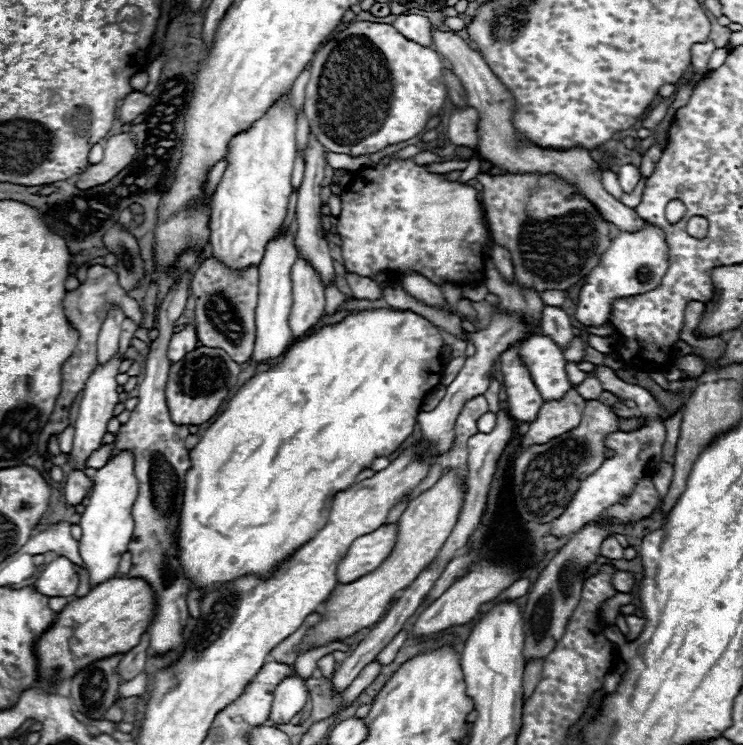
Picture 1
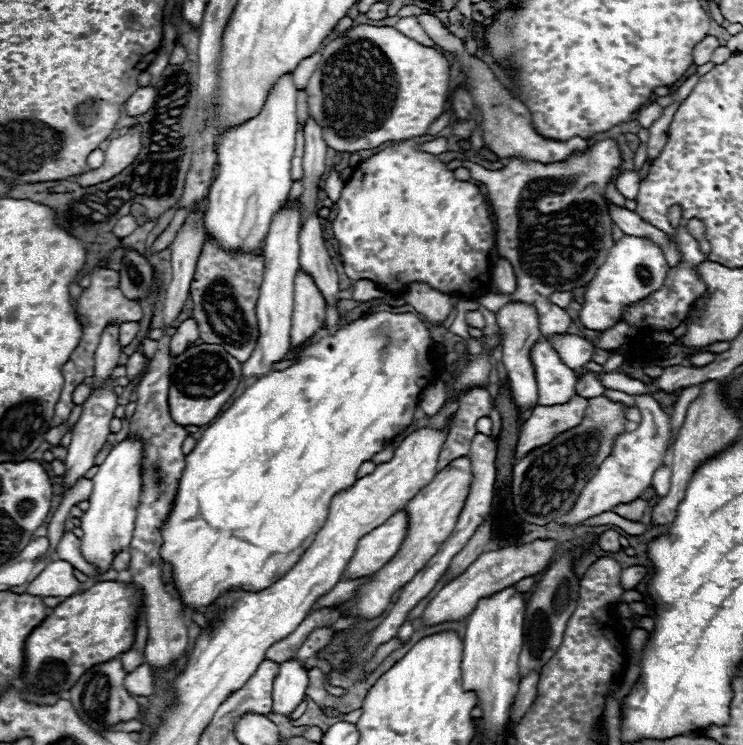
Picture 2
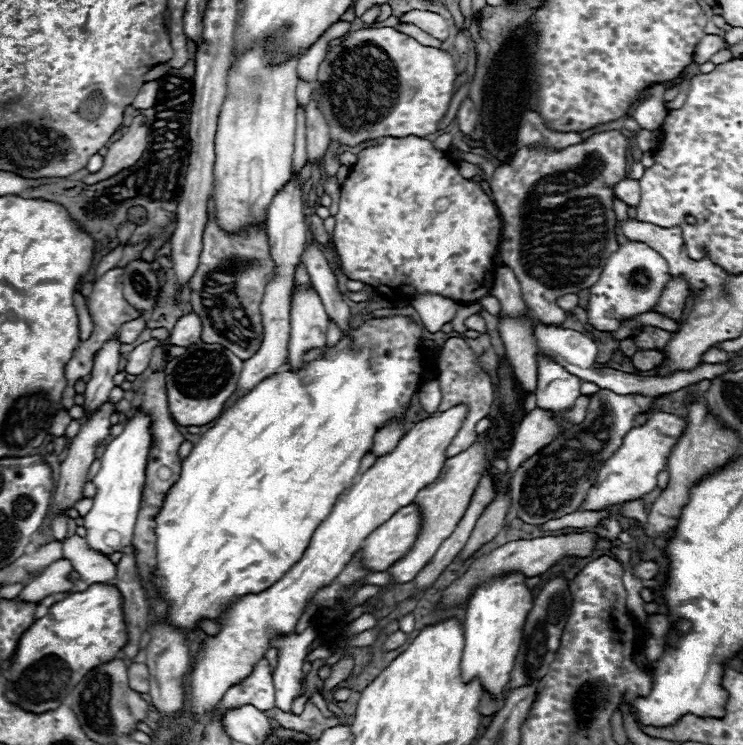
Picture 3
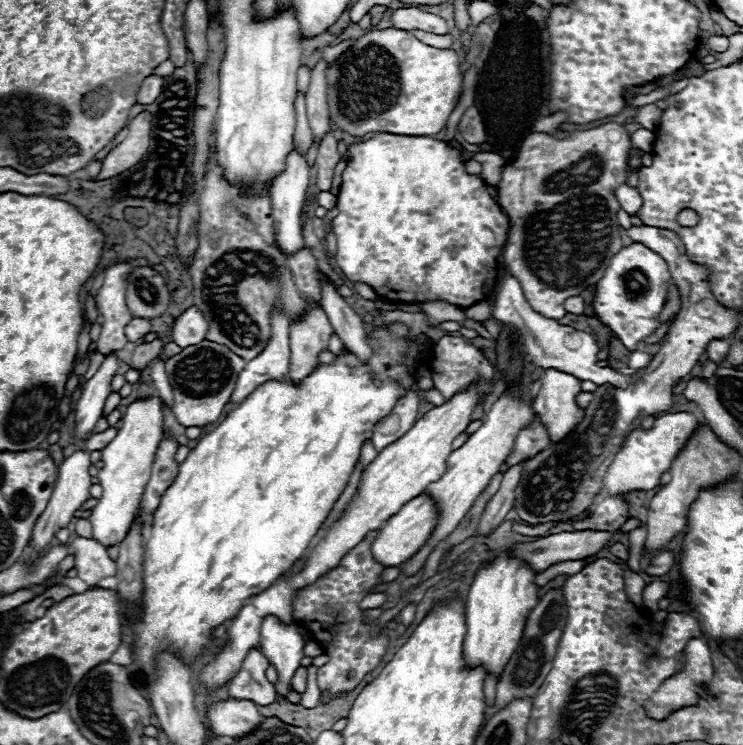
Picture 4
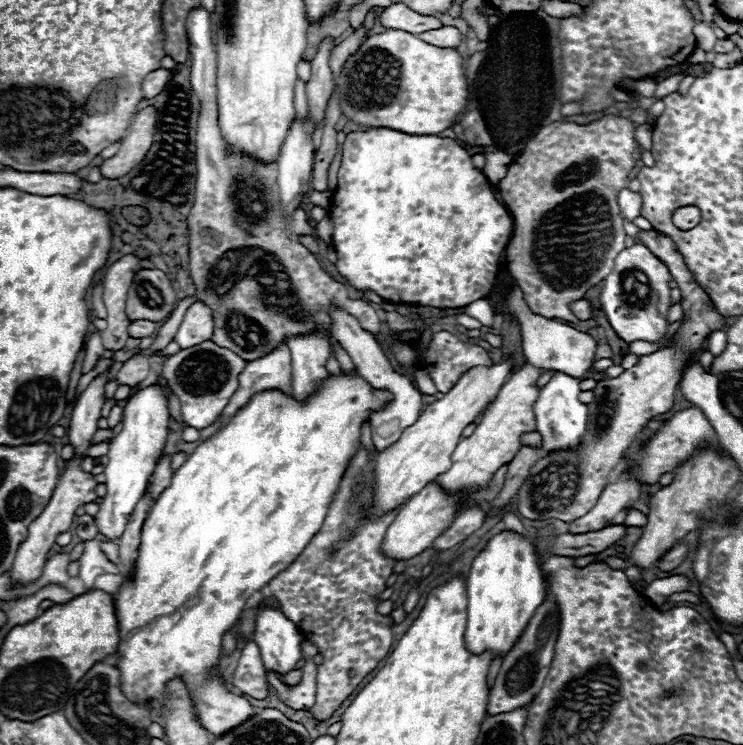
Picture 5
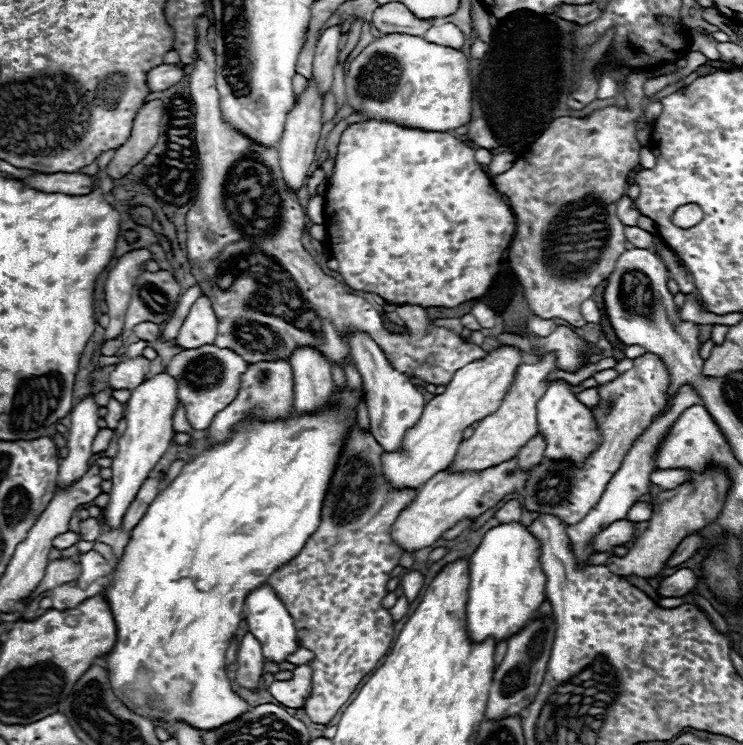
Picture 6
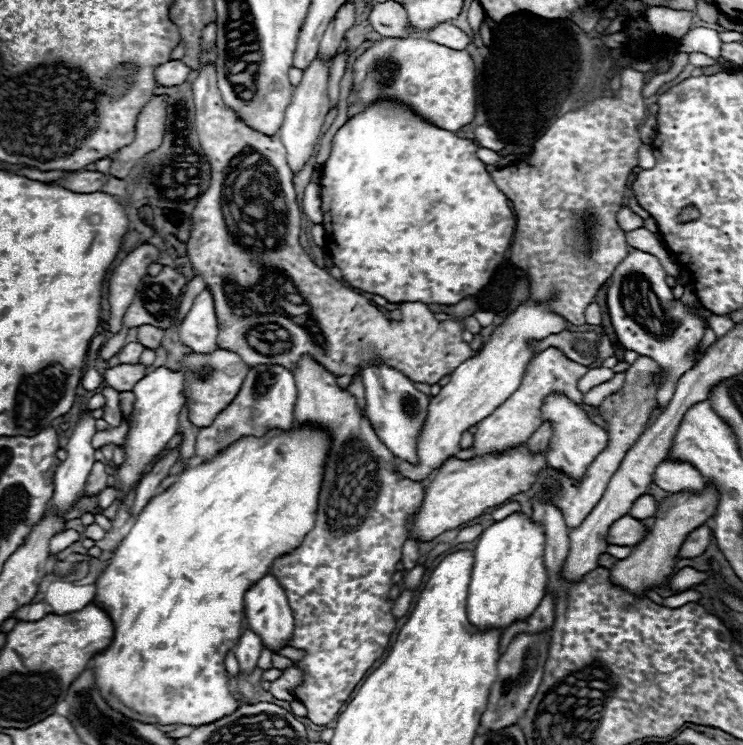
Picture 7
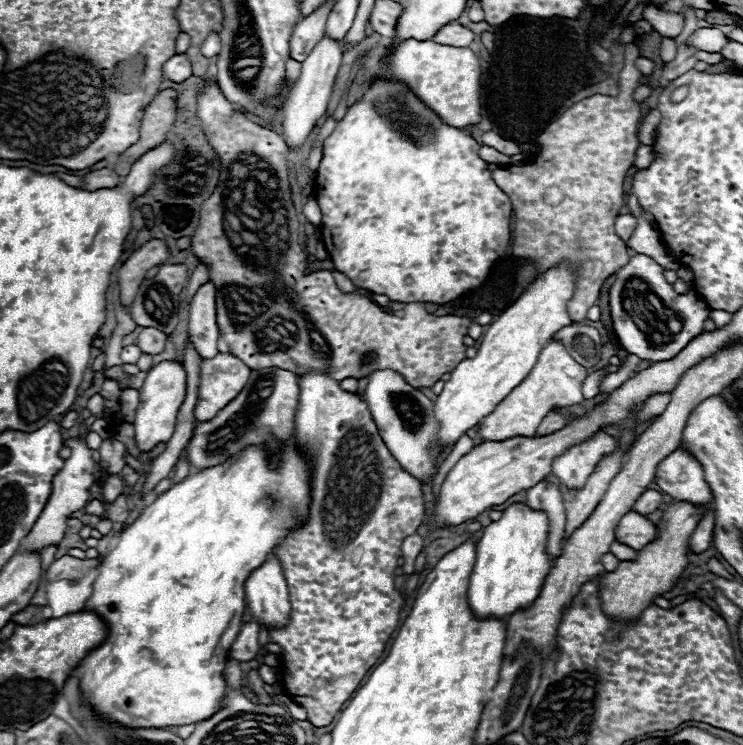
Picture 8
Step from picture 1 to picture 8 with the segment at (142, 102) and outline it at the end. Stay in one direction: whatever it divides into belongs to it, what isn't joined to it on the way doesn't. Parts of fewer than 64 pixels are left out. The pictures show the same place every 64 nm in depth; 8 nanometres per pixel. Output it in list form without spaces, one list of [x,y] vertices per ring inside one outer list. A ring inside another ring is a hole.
[[[176,54],[162,66],[162,72],[164,72],[164,80],[184,82],[186,78],[192,76],[192,66],[190,66],[190,60],[186,58],[186,54]]]

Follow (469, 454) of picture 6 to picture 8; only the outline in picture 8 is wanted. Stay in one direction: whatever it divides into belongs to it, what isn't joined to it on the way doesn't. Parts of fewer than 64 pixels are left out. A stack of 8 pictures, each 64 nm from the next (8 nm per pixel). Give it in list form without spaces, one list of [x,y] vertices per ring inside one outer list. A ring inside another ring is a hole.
[[[548,342],[540,350],[538,360],[534,368],[530,370],[530,374],[494,408],[492,414],[488,414],[480,422],[482,442],[490,442],[490,440],[500,442],[500,440],[508,440],[514,436],[534,436],[536,428],[540,426],[542,418],[548,414],[552,406],[556,404],[572,406],[584,400],[580,386],[586,376],[588,376],[588,370],[580,366],[578,362],[574,362],[560,342]]]

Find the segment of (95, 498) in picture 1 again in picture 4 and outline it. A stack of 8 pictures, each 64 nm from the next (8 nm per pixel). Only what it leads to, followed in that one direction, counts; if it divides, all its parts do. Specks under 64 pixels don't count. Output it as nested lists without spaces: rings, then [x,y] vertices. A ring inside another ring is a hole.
[[[148,396],[146,400],[130,404],[122,418],[122,428],[118,430],[116,438],[102,450],[100,460],[104,466],[98,470],[96,476],[98,484],[102,486],[102,496],[98,498],[98,504],[92,508],[88,520],[92,524],[92,540],[100,542],[104,548],[120,544],[130,532],[130,526],[136,518],[146,482],[150,478],[152,456],[162,436],[162,408],[164,406],[160,398],[156,396]]]

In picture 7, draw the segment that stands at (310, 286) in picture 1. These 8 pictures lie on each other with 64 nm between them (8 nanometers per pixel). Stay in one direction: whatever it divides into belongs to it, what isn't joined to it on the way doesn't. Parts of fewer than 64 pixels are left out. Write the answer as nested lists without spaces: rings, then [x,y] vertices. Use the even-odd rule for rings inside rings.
[[[302,356],[292,372],[298,390],[294,418],[300,424],[310,422],[326,428],[332,434],[332,450],[322,480],[316,526],[292,554],[274,562],[272,574],[284,588],[294,614],[294,636],[290,646],[306,652],[304,660],[296,664],[304,672],[304,684],[296,690],[296,698],[306,706],[308,720],[318,726],[326,726],[336,718],[340,706],[350,698],[352,690],[366,676],[368,668],[374,666],[374,662],[390,646],[396,618],[392,616],[394,602],[388,600],[388,592],[392,588],[396,564],[402,558],[402,544],[408,536],[406,520],[420,506],[424,490],[420,482],[410,482],[394,474],[392,452],[380,442],[366,416],[360,414],[354,396],[344,392],[324,366],[320,366],[312,356]]]

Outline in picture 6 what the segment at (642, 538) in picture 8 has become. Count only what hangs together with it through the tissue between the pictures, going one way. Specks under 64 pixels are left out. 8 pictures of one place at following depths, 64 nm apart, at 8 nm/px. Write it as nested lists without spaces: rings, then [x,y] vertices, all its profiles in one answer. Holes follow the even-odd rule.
[[[618,520],[592,538],[592,548],[594,552],[608,552],[614,546],[630,542],[632,534],[634,534],[634,524],[628,520]]]

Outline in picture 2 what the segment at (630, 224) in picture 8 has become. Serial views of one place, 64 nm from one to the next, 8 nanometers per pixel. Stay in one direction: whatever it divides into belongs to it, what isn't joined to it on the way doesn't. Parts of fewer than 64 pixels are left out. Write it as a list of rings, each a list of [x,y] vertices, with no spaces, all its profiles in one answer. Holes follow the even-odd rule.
[[[622,170],[618,180],[616,180],[616,188],[620,190],[620,194],[624,198],[636,198],[638,196],[638,186],[640,186],[640,178],[636,170]]]

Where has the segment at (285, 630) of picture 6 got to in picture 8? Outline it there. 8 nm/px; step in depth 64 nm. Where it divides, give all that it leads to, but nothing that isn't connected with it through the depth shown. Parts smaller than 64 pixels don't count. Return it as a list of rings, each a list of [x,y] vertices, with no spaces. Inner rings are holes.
[[[274,554],[246,580],[246,604],[252,620],[266,626],[266,630],[288,624],[288,586]]]

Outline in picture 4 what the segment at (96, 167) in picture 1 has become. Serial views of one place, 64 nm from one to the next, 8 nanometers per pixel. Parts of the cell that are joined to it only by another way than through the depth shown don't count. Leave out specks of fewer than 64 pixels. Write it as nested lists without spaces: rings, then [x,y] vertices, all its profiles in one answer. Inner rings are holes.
[[[140,112],[128,124],[126,138],[102,160],[102,170],[94,180],[106,180],[118,176],[120,172],[132,168],[142,160],[152,140],[152,116],[148,112]]]

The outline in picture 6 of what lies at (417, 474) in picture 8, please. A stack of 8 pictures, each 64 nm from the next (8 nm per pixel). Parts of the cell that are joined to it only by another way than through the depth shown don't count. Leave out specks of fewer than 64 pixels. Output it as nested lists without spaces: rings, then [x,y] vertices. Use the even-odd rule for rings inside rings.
[[[354,332],[352,336],[348,336],[348,346],[350,346],[352,360],[362,376],[362,382],[364,382],[372,436],[386,452],[392,452],[392,450],[400,448],[404,432],[408,428],[412,428],[418,422],[418,418],[422,416],[424,396],[412,384],[410,376],[392,368],[386,354],[380,350],[380,346],[366,332]]]

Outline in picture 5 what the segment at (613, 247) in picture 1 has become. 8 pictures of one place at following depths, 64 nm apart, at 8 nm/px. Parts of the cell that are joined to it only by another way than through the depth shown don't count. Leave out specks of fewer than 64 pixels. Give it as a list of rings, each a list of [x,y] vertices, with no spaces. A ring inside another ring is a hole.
[[[644,244],[624,248],[616,260],[612,272],[604,278],[600,308],[606,314],[614,332],[628,344],[636,340],[658,342],[666,334],[666,312],[670,306],[670,272],[666,264],[654,256]]]

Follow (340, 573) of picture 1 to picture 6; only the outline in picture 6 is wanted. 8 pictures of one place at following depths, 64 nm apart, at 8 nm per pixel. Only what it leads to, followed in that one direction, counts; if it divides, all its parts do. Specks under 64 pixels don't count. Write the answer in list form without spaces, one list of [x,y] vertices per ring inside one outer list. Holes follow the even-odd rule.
[[[516,456],[512,460],[506,460],[504,464],[498,464],[496,468],[488,468],[480,474],[448,474],[438,472],[424,488],[418,490],[416,498],[406,506],[400,516],[396,518],[392,526],[392,540],[404,550],[404,552],[416,552],[426,546],[432,546],[446,530],[450,530],[458,520],[480,516],[488,508],[496,506],[500,500],[504,500],[508,494],[518,492],[524,486],[528,474],[522,474],[516,470]]]

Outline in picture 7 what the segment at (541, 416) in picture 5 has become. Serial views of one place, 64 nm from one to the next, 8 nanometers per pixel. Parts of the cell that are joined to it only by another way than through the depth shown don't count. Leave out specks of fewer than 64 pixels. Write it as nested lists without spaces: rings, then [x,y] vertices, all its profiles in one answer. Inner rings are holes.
[[[566,394],[546,396],[542,404],[542,422],[552,424],[552,438],[550,438],[550,446],[546,454],[548,464],[552,468],[560,468],[568,472],[568,476],[572,478],[584,476],[584,472],[588,470],[588,464],[592,464],[592,460],[600,454],[600,450],[608,442],[608,434],[592,422],[592,418],[586,414],[586,410],[580,408],[580,404],[566,398]]]

